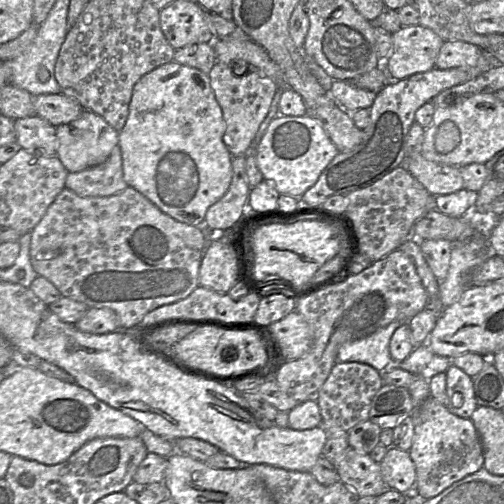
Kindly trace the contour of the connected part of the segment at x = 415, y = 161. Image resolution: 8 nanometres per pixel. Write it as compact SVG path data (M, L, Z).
M422 155L408 156L402 166L433 196L464 189L459 167L439 164L425 159Z

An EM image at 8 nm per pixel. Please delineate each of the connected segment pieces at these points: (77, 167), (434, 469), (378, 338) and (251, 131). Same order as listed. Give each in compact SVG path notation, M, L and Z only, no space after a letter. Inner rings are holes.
M84 110L70 123L56 126L56 136L57 157L68 172L79 172L105 162L118 144L118 132L101 116L90 110Z
M433 397L426 398L411 414L414 439L409 450L416 468L414 493L421 500L439 495L455 482L484 466L484 449L472 420L450 412Z
M394 321L367 337L343 343L337 353L338 362L360 362L383 373L394 361L390 355L390 339L397 328L408 321Z
M216 62L210 73L210 86L219 103L223 119L226 124L226 130L223 141L232 157L246 155L248 152L254 152L253 140L258 132L261 123L266 118L278 84L272 80L272 83L262 83L264 74L253 73L249 71L245 76L238 77L233 74L231 65Z

